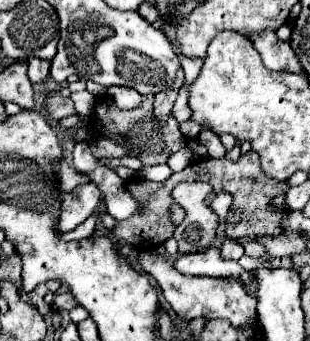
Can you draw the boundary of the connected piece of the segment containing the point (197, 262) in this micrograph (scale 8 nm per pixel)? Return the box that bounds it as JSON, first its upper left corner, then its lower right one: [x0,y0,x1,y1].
[176,247,256,297]

